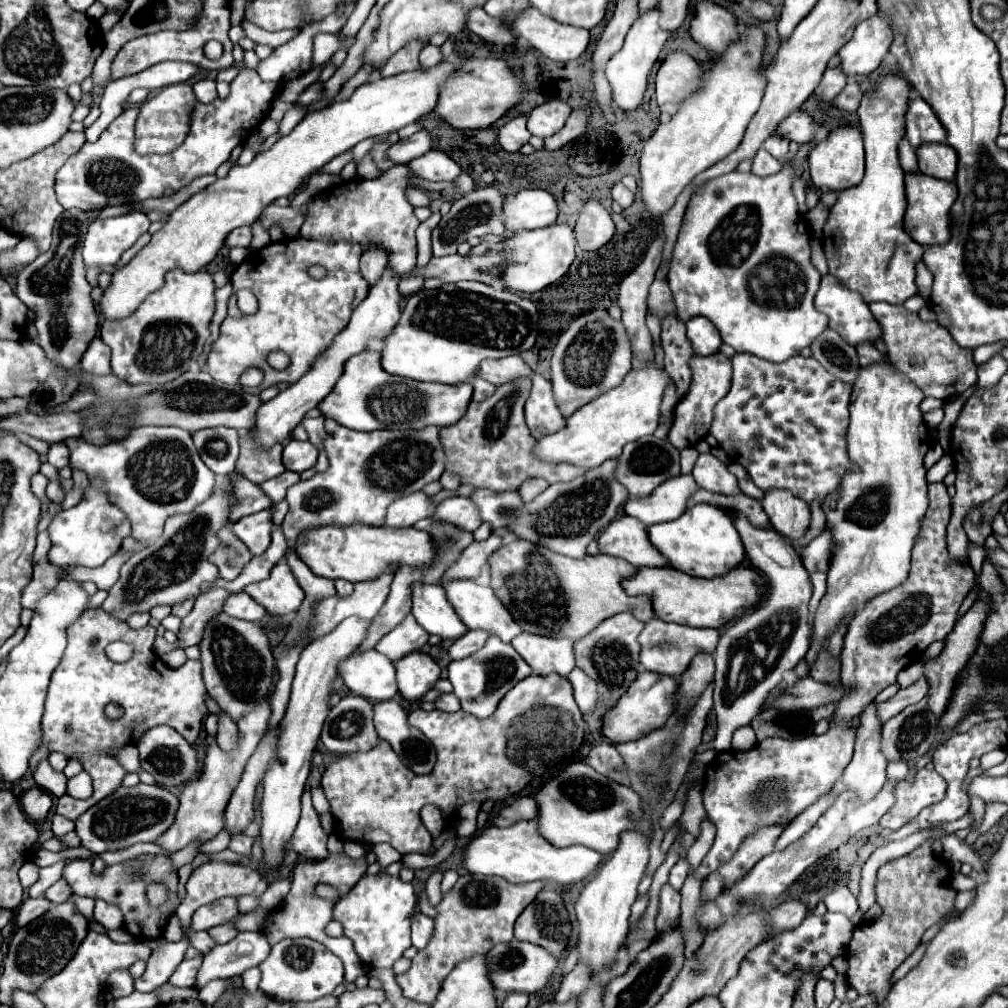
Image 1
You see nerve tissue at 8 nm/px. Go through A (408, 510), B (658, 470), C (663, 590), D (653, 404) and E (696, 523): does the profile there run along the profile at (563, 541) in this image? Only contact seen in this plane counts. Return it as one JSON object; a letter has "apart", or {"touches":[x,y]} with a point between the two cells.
{"A":"apart","B":{"touches":[618,479]},"C":"apart","D":{"touches":[602,462]},"E":"apart"}

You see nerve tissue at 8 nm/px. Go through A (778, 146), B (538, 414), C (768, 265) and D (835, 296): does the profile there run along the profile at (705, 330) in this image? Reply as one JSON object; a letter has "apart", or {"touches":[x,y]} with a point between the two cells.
{"A":"apart","B":"apart","C":{"touches":[711,322]},"D":"apart"}

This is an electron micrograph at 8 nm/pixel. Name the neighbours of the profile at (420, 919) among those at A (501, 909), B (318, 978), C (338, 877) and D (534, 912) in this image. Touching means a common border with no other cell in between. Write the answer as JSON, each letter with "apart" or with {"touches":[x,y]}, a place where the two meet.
{"A":{"touches":[431,937]},"B":"apart","C":"apart","D":"apart"}

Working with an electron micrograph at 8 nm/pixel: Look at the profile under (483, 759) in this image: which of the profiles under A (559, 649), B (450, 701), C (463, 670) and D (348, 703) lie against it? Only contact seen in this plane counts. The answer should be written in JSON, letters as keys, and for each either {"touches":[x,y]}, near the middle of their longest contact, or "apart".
{"A":{"touches":[549,673]},"B":{"touches":[447,712]},"C":{"touches":[498,704]},"D":{"touches":[360,751]}}

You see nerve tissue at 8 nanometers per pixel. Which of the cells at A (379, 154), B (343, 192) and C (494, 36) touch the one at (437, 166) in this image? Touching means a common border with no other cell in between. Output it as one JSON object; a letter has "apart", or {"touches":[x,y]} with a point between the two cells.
{"A":"apart","B":{"touches":[413,170]},"C":"apart"}

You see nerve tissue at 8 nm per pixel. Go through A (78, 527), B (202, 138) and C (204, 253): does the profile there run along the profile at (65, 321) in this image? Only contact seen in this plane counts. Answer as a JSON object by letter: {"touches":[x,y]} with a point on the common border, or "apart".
{"A":"apart","B":{"touches":[77,207]},"C":{"touches":[98,312]}}

